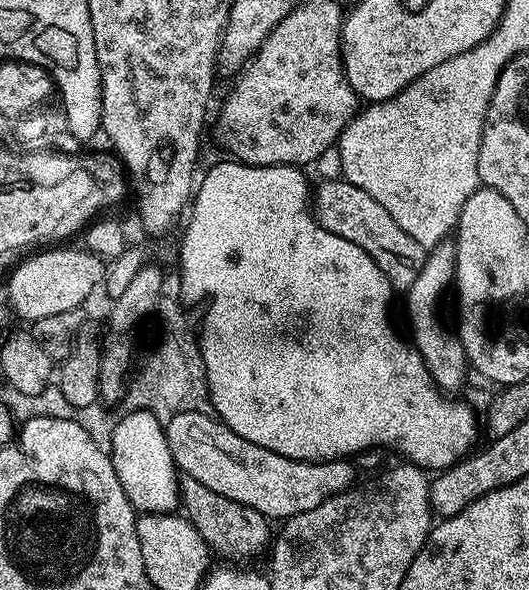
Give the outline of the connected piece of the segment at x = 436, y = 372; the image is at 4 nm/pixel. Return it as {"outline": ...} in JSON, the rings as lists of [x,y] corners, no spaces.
{"outline":[[[443,241],[427,254],[416,281],[412,281],[412,285],[405,292],[406,315],[410,318],[410,331],[414,334],[412,342],[424,357],[434,382],[446,393],[460,390],[466,379],[466,371],[468,372],[468,360],[461,339],[451,328],[449,331],[438,316],[438,302],[441,301],[446,286],[449,283],[451,286],[454,282],[454,243]]]}

